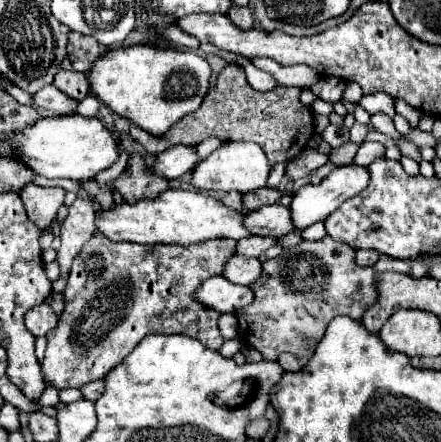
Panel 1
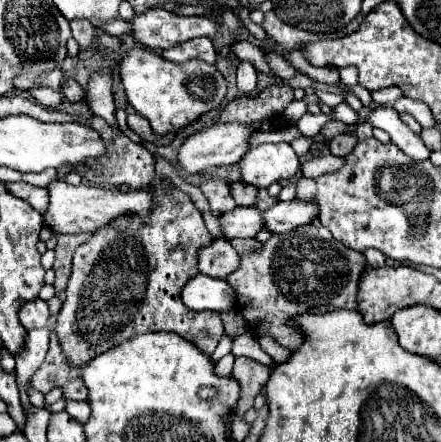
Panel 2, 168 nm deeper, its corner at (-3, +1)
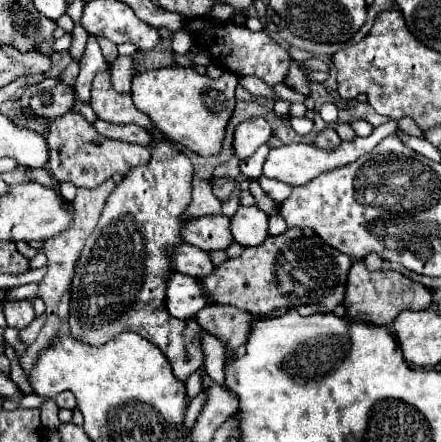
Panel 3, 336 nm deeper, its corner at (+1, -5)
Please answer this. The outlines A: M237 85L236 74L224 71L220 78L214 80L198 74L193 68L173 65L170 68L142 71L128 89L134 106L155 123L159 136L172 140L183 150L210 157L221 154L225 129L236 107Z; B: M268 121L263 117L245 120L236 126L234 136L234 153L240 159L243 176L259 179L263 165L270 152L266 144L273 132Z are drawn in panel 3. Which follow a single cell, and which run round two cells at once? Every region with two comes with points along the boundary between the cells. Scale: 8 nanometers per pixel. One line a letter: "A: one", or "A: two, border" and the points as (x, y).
A: one
B: two, border (266, 144), (262, 144), (251, 155), (240, 160)

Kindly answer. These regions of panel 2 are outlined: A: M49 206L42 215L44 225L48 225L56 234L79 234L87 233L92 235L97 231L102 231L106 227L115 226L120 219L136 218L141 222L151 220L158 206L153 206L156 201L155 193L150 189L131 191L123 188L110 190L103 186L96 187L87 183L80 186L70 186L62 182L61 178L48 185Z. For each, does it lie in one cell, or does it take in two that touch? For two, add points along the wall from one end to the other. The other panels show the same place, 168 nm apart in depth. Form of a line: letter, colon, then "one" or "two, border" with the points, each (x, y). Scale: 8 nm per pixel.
A: one

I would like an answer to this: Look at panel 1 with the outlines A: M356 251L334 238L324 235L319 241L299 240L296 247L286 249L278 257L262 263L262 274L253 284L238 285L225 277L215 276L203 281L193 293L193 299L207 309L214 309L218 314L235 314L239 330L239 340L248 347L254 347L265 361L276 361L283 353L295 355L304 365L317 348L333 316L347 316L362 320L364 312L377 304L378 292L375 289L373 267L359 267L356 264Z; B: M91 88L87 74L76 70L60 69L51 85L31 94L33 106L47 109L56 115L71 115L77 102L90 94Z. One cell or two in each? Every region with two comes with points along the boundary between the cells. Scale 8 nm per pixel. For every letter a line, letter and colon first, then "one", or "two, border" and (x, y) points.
A: two, border (249, 285), (249, 289), (253, 293), (252, 302), (234, 313)
B: two, border (53, 83), (64, 93), (76, 102)

